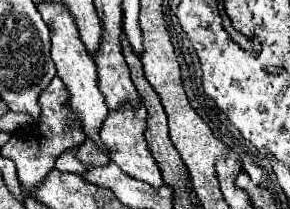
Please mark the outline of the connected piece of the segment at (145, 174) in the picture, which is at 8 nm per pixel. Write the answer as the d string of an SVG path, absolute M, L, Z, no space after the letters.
M141 104L139 110L123 108L121 112L109 112L109 116L107 116L107 120L101 128L101 138L103 138L105 146L109 148L111 162L115 162L129 176L143 180L153 188L161 188L163 176L161 176L159 164L151 156L151 150L149 150L149 144L147 144L147 138L145 138L145 130L147 130L147 110Z

